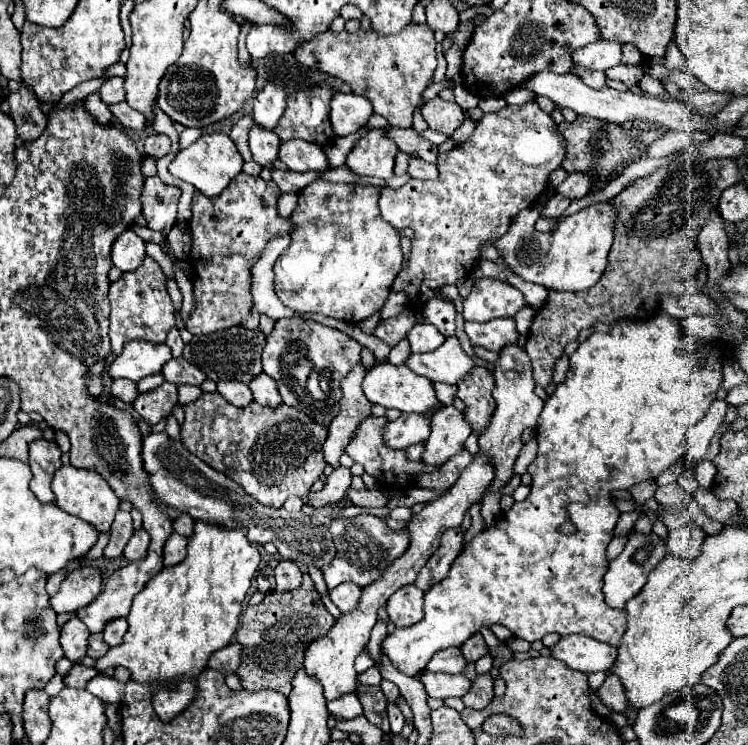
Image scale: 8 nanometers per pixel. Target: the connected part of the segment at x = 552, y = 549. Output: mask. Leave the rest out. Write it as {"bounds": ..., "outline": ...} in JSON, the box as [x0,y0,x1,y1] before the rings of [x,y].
{"bounds":[382,313,730,677],"outline":[[[658,313],[658,317],[652,317],[648,321],[620,321],[618,325],[604,325],[604,323],[596,323],[594,325],[594,333],[582,341],[578,345],[578,349],[572,353],[570,357],[570,369],[566,373],[566,379],[556,387],[556,391],[544,401],[544,409],[538,417],[538,453],[536,459],[528,465],[528,473],[532,475],[532,485],[530,485],[530,495],[522,501],[522,503],[514,503],[514,507],[500,515],[496,519],[496,525],[492,525],[490,529],[482,529],[470,543],[466,549],[462,549],[462,553],[454,559],[454,565],[448,573],[448,577],[444,581],[440,581],[438,585],[434,585],[428,593],[426,593],[426,603],[424,603],[424,619],[418,625],[412,627],[404,627],[404,629],[394,629],[394,633],[390,633],[384,643],[382,643],[382,651],[388,655],[388,659],[406,675],[414,677],[418,675],[418,671],[422,671],[426,667],[426,663],[430,661],[430,657],[436,651],[448,649],[448,647],[460,647],[466,639],[470,639],[472,635],[476,635],[480,631],[480,627],[490,627],[494,623],[504,625],[506,629],[512,631],[514,637],[524,639],[524,641],[540,641],[544,635],[548,633],[558,633],[560,637],[566,635],[586,635],[592,639],[598,639],[602,643],[608,643],[612,647],[618,647],[618,641],[622,639],[622,633],[626,631],[626,611],[616,611],[610,609],[604,603],[604,595],[602,595],[602,577],[608,569],[608,557],[606,557],[606,547],[610,543],[610,539],[614,537],[614,527],[616,521],[620,517],[620,511],[616,509],[614,501],[612,501],[612,491],[616,489],[630,489],[636,483],[648,481],[648,479],[656,479],[662,471],[666,471],[670,465],[674,465],[679,460],[685,458],[685,462],[696,459],[690,455],[690,431],[698,425],[698,421],[704,417],[706,409],[710,407],[710,403],[716,399],[716,391],[722,383],[722,363],[724,357],[728,355],[730,349],[722,349],[712,347],[712,345],[702,345],[702,343],[688,343],[684,339],[682,333],[682,325],[678,319],[666,315],[666,313]]]}

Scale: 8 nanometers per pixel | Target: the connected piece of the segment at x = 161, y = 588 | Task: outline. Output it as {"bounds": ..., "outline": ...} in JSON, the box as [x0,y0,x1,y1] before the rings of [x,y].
{"bounds":[94,519,260,721],"outline":[[[198,519],[194,523],[194,533],[186,545],[186,559],[178,565],[164,567],[146,583],[134,597],[130,615],[126,617],[130,627],[124,643],[112,647],[94,665],[100,673],[110,665],[124,665],[132,671],[132,679],[140,683],[172,683],[178,677],[180,681],[174,691],[154,691],[152,705],[162,721],[170,721],[192,703],[196,675],[206,669],[206,661],[214,651],[232,641],[242,601],[260,565],[260,553],[246,539],[242,525],[226,527]]]}

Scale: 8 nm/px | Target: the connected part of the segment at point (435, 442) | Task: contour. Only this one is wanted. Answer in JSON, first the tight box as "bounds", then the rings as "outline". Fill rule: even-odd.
{"bounds":[422,405,470,467],"outline":[[[444,405],[432,415],[432,435],[426,441],[426,451],[422,461],[428,465],[440,467],[452,455],[464,449],[464,441],[470,435],[470,425],[466,425],[462,411]]]}

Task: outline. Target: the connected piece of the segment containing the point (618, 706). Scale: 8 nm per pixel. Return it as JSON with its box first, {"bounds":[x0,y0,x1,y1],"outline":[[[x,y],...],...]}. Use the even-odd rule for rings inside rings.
{"bounds":[598,675,630,713],"outline":[[[616,675],[606,677],[606,681],[598,689],[598,695],[600,695],[602,703],[608,705],[612,711],[624,713],[630,707],[630,703],[626,701],[626,691],[624,691],[624,687]]]}

